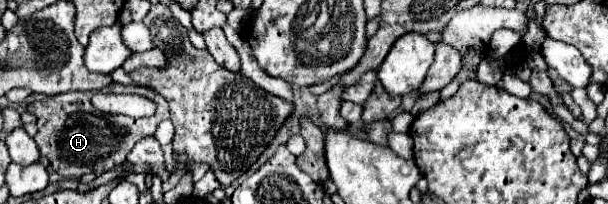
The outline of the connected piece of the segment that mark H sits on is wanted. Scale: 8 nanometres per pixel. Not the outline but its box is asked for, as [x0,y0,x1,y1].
[27,87,169,177]

